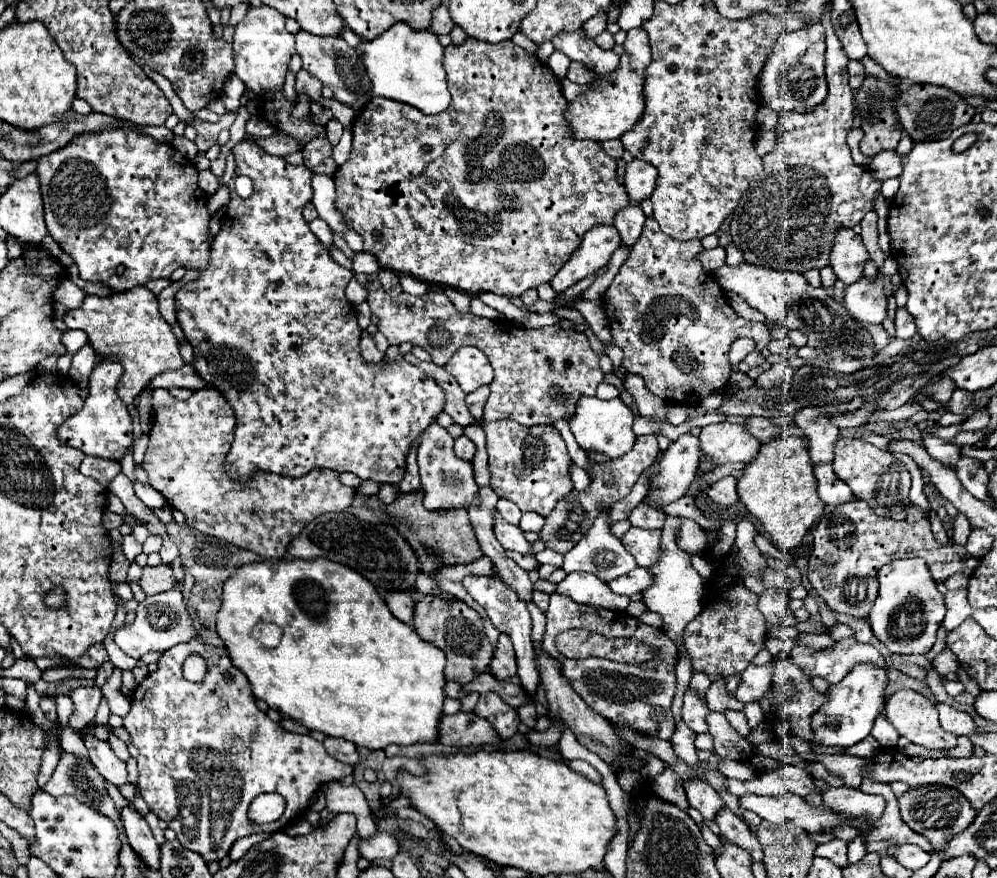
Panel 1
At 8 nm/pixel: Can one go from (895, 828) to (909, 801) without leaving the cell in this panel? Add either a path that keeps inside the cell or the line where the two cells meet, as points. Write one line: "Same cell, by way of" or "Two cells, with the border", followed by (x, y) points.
Two cells, with the border (897, 796), (900, 816), (903, 818), (903, 821), (915, 833), (926, 837), (934, 845), (935, 851)

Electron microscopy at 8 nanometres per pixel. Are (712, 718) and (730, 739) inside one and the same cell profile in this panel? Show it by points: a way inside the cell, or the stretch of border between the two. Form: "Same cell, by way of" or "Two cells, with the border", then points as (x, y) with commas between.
Same cell, by way of (720, 729)

